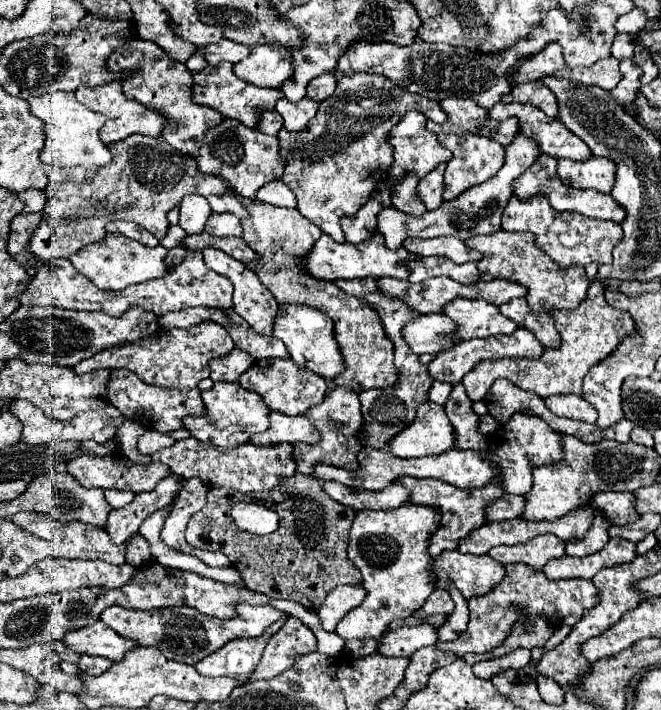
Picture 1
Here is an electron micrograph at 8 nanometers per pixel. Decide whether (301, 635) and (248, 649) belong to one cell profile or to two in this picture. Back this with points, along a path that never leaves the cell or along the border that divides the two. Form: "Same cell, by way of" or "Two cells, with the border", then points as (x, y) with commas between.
Two cells, with the border (249, 680), (252, 672), (260, 663), (263, 653), (265, 653), (266, 644), (270, 641), (273, 633), (278, 632), (286, 623), (286, 617)

